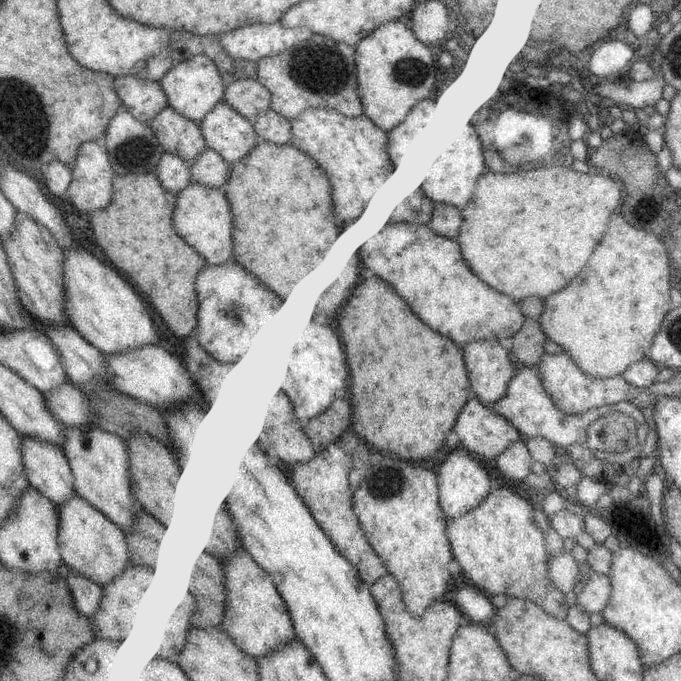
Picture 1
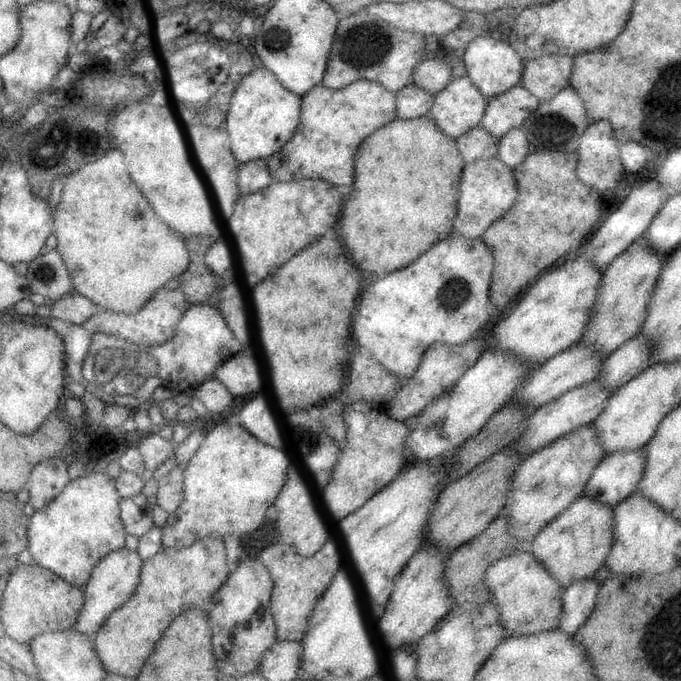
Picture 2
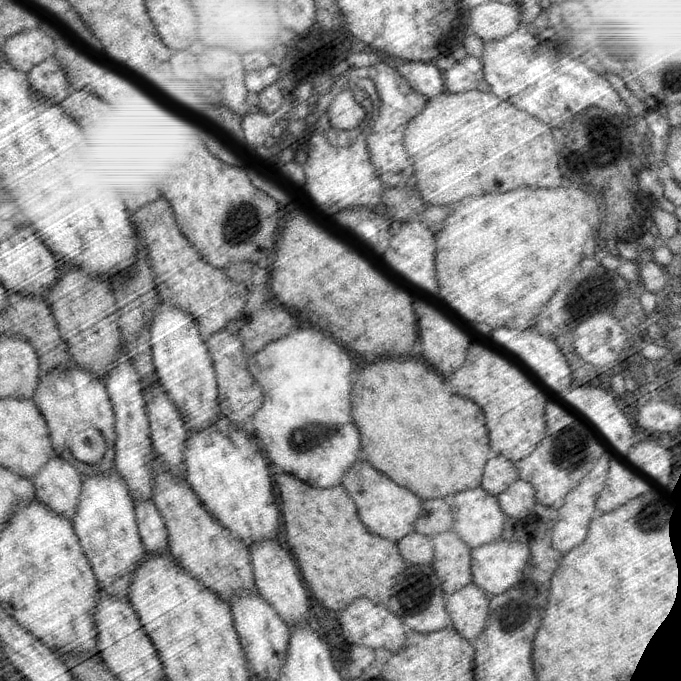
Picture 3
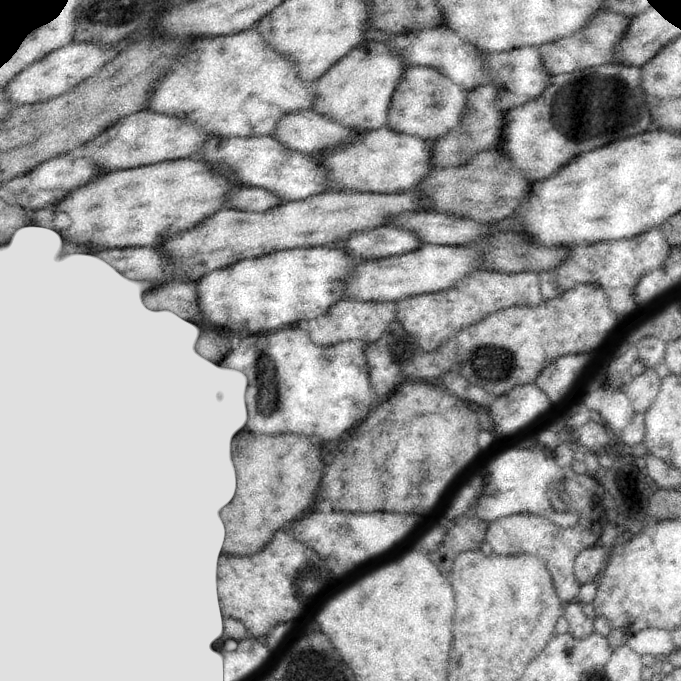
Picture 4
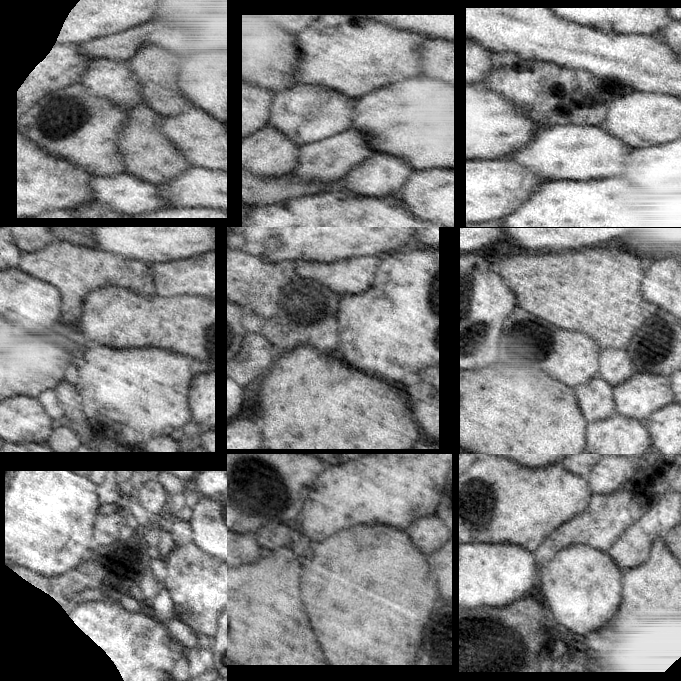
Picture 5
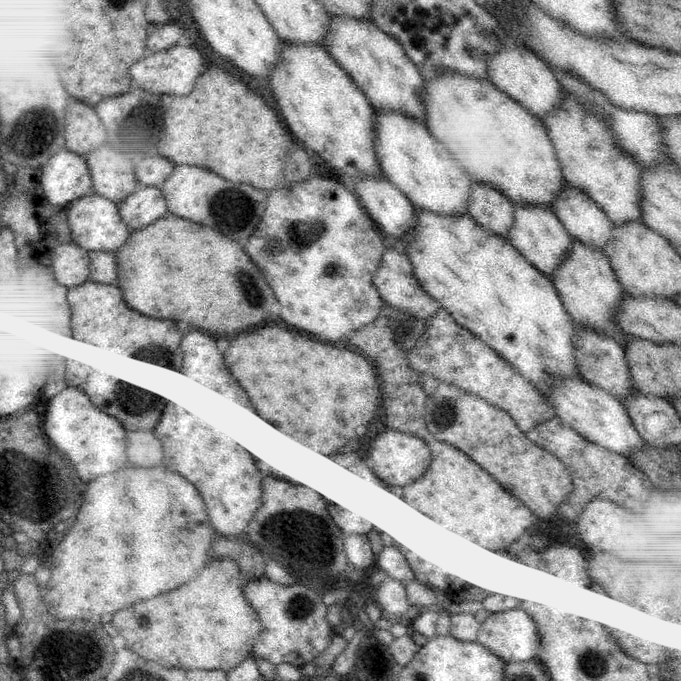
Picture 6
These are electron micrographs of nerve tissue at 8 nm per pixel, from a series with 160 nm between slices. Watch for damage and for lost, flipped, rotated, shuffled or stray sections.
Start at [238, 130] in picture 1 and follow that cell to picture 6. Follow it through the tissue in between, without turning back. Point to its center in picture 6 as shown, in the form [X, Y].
[95, 225]

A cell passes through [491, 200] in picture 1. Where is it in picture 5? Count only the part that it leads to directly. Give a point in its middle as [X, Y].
[368, 591]

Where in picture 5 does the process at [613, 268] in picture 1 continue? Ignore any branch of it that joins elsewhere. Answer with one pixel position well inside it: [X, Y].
[253, 615]

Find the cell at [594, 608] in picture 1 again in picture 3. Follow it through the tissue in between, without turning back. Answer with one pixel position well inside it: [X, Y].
[227, 67]

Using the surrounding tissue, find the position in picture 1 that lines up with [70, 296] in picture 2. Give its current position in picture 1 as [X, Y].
[663, 360]

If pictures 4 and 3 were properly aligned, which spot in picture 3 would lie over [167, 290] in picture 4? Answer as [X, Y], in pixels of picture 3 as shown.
[250, 546]

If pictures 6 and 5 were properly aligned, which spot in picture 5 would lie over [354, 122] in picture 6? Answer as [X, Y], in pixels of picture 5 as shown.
[506, 212]

